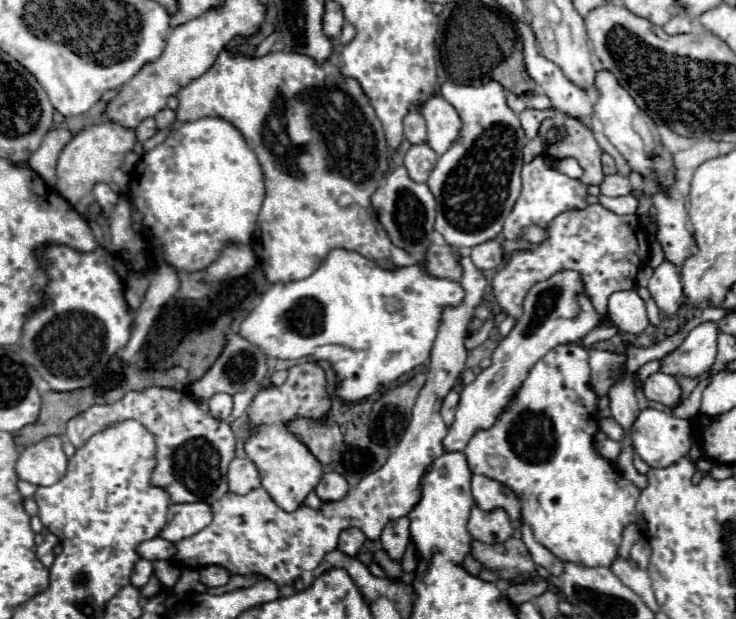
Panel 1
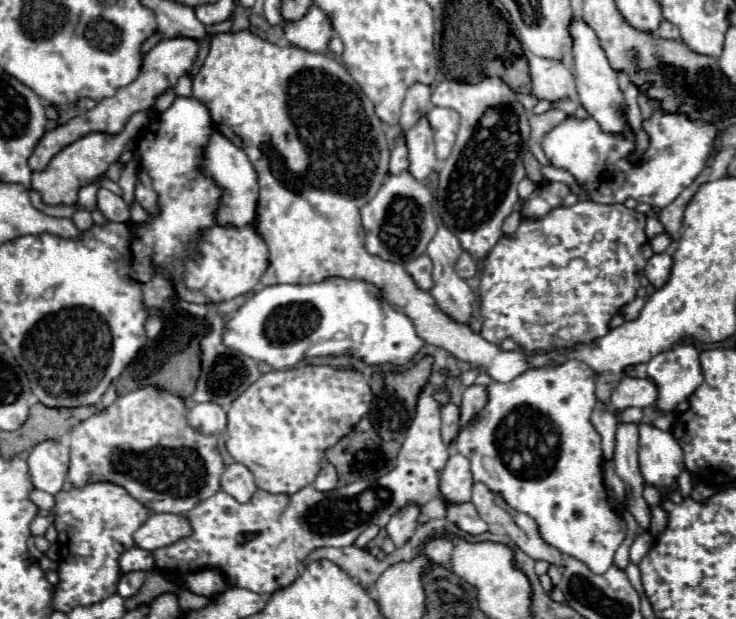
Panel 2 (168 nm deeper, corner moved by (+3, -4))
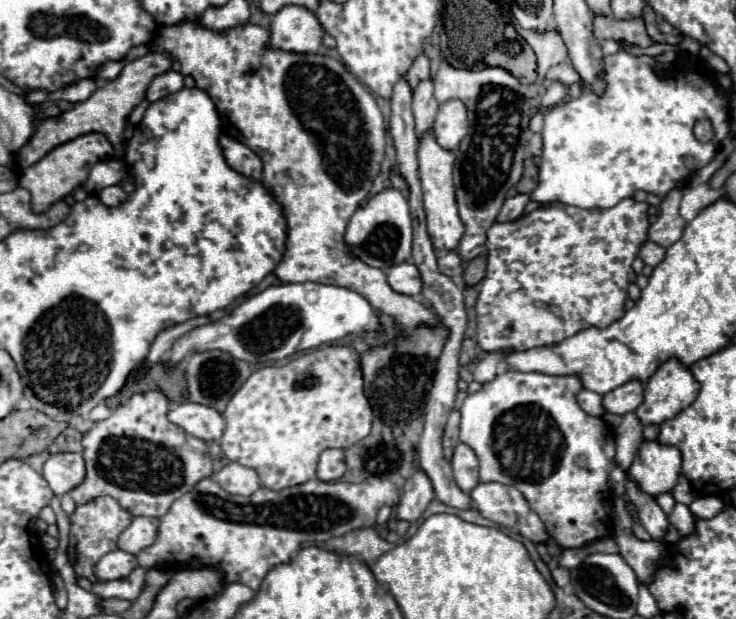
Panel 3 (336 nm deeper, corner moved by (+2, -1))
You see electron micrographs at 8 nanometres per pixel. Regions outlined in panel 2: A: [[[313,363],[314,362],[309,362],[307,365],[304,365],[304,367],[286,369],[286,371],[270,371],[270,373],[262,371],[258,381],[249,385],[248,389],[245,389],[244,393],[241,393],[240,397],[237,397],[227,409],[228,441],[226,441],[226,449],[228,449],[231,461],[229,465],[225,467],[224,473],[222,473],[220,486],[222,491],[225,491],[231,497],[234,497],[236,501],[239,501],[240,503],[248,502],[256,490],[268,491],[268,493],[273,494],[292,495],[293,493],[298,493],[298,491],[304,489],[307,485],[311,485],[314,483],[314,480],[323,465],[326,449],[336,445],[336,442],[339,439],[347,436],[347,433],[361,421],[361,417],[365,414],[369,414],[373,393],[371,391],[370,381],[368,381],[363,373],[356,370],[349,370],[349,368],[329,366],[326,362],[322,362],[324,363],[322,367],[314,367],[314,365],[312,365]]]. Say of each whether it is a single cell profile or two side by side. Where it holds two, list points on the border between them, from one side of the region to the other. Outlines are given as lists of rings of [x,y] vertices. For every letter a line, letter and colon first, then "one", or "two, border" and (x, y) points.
A: two, border (231, 461), (241, 462), (250, 471), (257, 489)

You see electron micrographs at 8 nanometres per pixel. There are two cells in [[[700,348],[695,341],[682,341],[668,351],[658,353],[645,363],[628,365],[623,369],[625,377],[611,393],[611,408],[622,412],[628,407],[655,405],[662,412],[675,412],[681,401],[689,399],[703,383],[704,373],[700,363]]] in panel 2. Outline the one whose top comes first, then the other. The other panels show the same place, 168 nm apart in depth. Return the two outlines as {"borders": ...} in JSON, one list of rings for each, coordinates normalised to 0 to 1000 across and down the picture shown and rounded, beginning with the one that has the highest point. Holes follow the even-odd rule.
{"borders":[[[[927,551],[908,567],[894,570],[876,586],[853,590],[846,596],[849,609],[878,611],[891,620],[894,643],[890,656],[899,666],[917,666],[925,648],[936,645],[940,635],[955,619],[957,603],[951,586],[951,562],[944,551]]],[[[846,609],[830,635],[830,659],[845,666],[853,658],[880,658],[891,653],[894,627],[878,611]]]]}

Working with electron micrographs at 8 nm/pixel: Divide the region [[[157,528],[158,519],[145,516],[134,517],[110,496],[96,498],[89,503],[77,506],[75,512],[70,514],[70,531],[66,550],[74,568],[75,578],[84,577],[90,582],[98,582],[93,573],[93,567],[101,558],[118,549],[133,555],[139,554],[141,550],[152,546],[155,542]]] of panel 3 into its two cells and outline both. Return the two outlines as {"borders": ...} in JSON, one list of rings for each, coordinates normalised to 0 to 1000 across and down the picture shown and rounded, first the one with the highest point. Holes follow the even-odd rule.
{"borders":[[[[149,801],[130,805],[103,819],[102,827],[95,830],[95,858],[90,889],[92,903],[101,918],[102,934],[114,932],[122,940],[133,940],[126,926],[126,916],[148,892],[160,889],[159,871],[164,859],[178,848],[179,840],[182,834],[164,821],[162,813]]],[[[188,834],[170,853],[159,871],[159,884],[175,895],[189,895],[192,889],[207,882],[213,863],[215,838]]]]}

